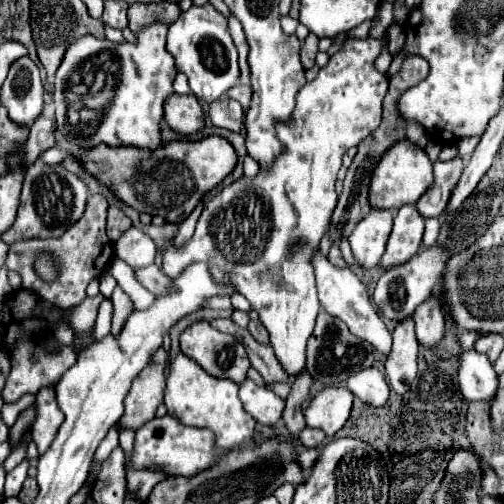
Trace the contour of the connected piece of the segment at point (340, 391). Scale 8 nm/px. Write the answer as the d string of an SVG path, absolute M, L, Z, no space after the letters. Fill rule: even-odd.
M327 386L315 394L311 404L307 406L305 420L309 428L323 430L329 438L335 436L337 430L347 422L351 414L353 394L345 386Z

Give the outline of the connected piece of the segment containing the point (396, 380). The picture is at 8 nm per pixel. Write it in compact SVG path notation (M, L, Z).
M405 318L393 332L393 346L385 360L385 374L389 386L397 394L405 394L415 382L418 371L417 338L413 334L413 318Z

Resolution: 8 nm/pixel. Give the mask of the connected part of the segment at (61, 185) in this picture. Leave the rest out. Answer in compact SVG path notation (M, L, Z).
M37 158L25 174L25 184L21 192L21 206L13 226L1 236L3 242L11 244L23 238L55 238L73 226L85 212L87 206L87 184L73 172L65 170L61 164L45 164Z

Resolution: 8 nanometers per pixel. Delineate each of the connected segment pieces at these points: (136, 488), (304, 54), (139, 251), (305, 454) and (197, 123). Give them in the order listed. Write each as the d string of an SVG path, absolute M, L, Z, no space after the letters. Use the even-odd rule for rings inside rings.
M129 470L127 472L127 490L131 494L133 500L137 502L145 502L149 492L153 490L153 486L161 480L165 480L167 476L163 472L151 472L151 470Z
M309 32L309 36L307 36L305 42L303 42L303 50L301 50L301 62L303 62L305 68L313 68L313 66L315 66L317 42L319 42L319 38L317 38L313 32Z
M131 226L127 232L119 236L115 246L115 256L125 260L131 268L143 268L153 264L153 258L157 254L155 242L137 226Z
M315 448L306 449L301 453L297 453L295 456L295 462L301 466L301 470L309 470L309 468L313 468L313 464L315 464L315 460L317 460L317 456L319 456L319 452Z
M171 94L165 102L165 122L177 134L193 134L205 126L205 114L193 94Z

